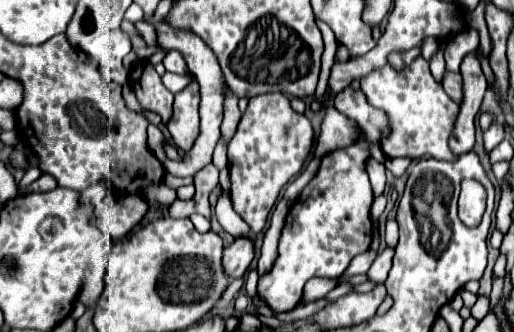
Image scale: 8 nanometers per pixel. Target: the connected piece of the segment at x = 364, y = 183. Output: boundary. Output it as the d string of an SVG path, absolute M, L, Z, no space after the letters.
M351 85L335 95L333 105L337 111L357 123L359 137L349 147L323 155L317 175L291 205L279 239L279 255L273 267L265 275L259 275L257 283L257 295L271 311L295 309L303 297L303 287L311 277L339 279L349 267L351 259L359 253L365 253L371 245L373 221L369 211L373 203L373 191L365 165L371 157L371 147L379 147L381 141L389 137L389 119L383 109L369 105L361 89L353 89Z

